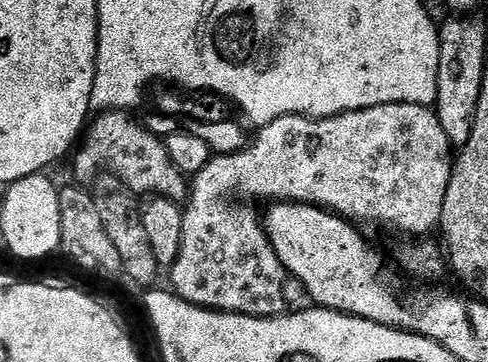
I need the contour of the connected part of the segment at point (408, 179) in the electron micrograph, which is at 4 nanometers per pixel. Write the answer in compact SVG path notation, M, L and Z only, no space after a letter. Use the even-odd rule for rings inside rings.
M385 104L384 106L372 106L371 108L365 108L364 110L352 110L351 112L345 112L344 114L336 114L335 116L329 116L323 120L316 120L308 116L281 116L276 118L272 122L261 125L257 129L258 137L251 139L247 143L245 148L241 148L239 152L233 152L230 155L211 155L208 166L204 166L204 170L200 170L198 175L193 177L192 183L188 188L188 195L184 201L184 239L180 242L180 258L176 258L176 262L168 270L168 276L174 285L172 285L173 291L182 299L187 300L189 304L195 304L201 308L215 308L218 312L239 312L245 316L280 316L287 311L286 308L286 280L288 281L288 273L286 267L280 262L280 258L276 258L276 250L272 246L272 242L268 238L263 221L260 219L260 212L258 216L258 208L254 204L250 204L253 200L266 200L265 202L289 202L292 204L317 204L320 208L325 208L326 211L335 213L342 217L344 220L351 222L357 222L362 224L383 224L386 228L391 228L394 232L403 232L404 235L410 236L406 238L426 238L431 235L430 231L437 229L442 222L442 211L444 210L444 194L448 194L448 182L452 178L452 166L454 165L455 153L452 151L452 145L448 134L444 134L444 126L440 126L440 118L437 111L433 107L425 104Z

